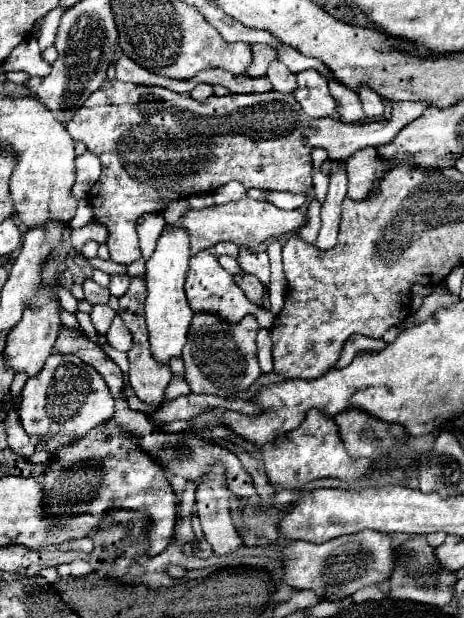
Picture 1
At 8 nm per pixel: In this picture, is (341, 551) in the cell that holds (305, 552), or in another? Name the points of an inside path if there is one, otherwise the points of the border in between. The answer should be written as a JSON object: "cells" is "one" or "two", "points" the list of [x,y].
{"cells":"one","points":[[323,552]]}

